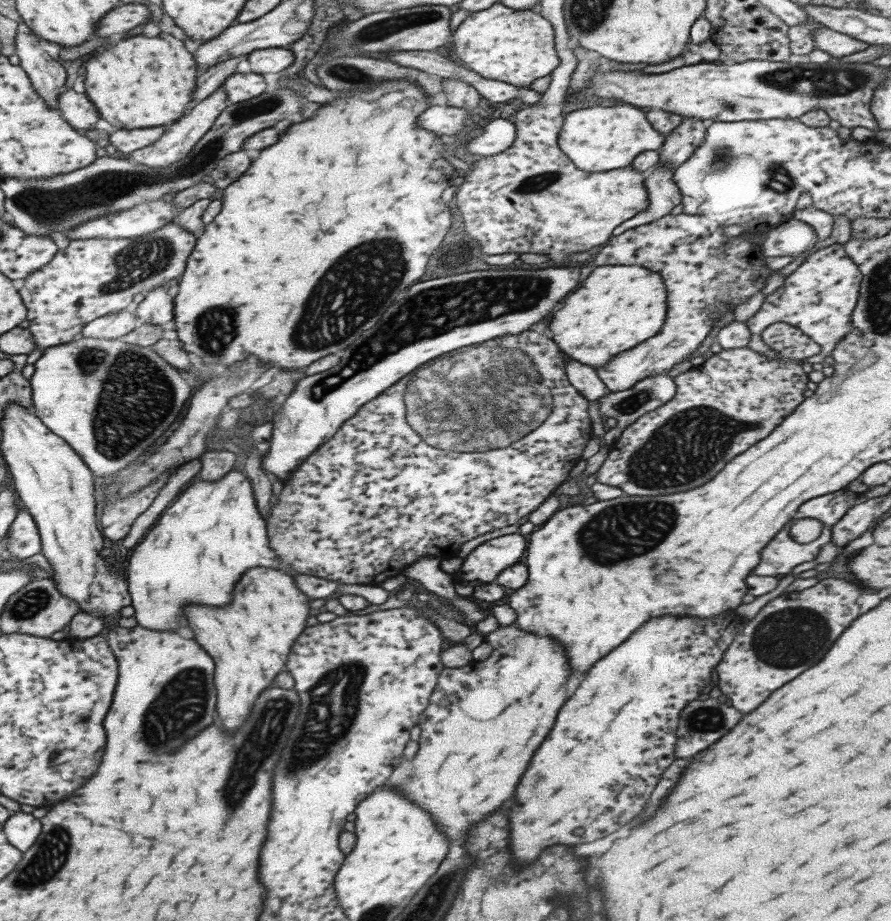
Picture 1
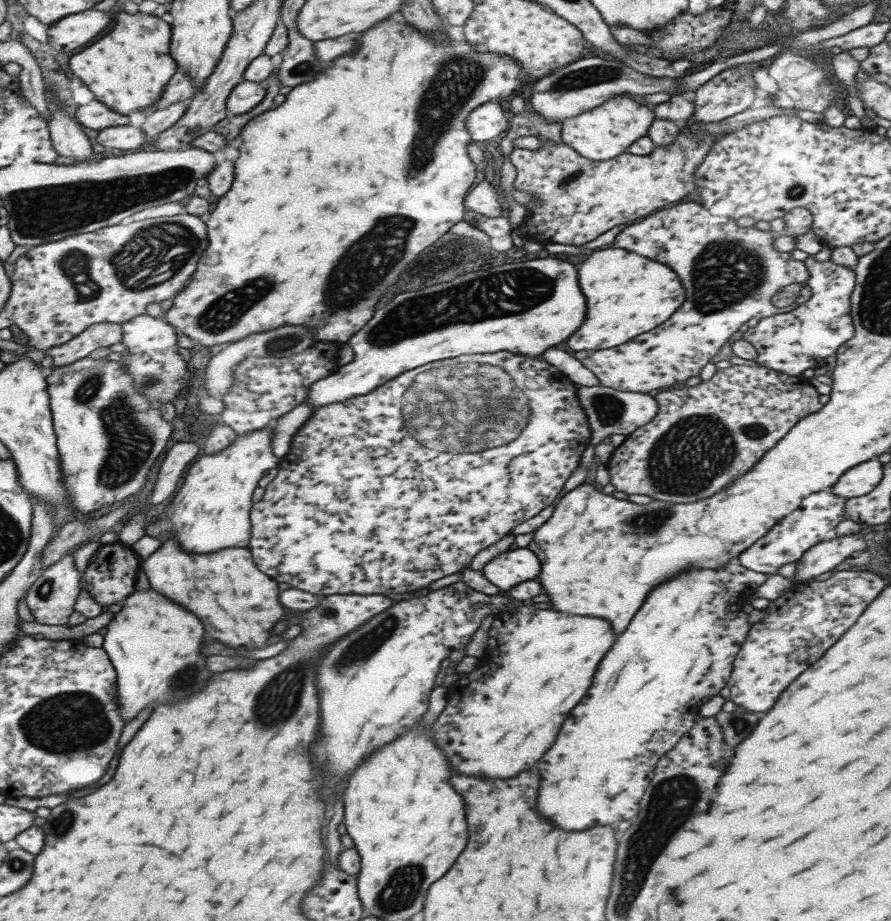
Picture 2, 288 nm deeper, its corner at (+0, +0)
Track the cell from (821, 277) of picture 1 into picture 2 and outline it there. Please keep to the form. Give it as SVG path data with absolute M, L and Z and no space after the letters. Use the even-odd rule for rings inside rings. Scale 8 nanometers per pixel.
M813 256L803 260L809 280L807 290L811 296L807 302L797 306L787 314L761 318L753 328L743 332L743 340L753 344L757 356L755 364L777 370L789 376L803 376L807 368L821 368L827 356L851 338L853 320L851 320L851 294L855 288L855 274L851 268L837 266L833 260L817 262Z

